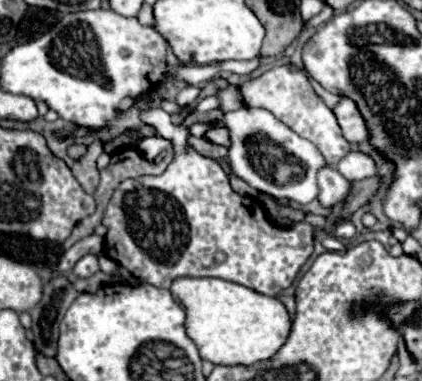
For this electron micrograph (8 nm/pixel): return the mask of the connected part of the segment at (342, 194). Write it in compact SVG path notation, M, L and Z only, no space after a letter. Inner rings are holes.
M323 168L319 172L319 202L323 208L343 206L351 194L351 182L343 178L335 168Z

